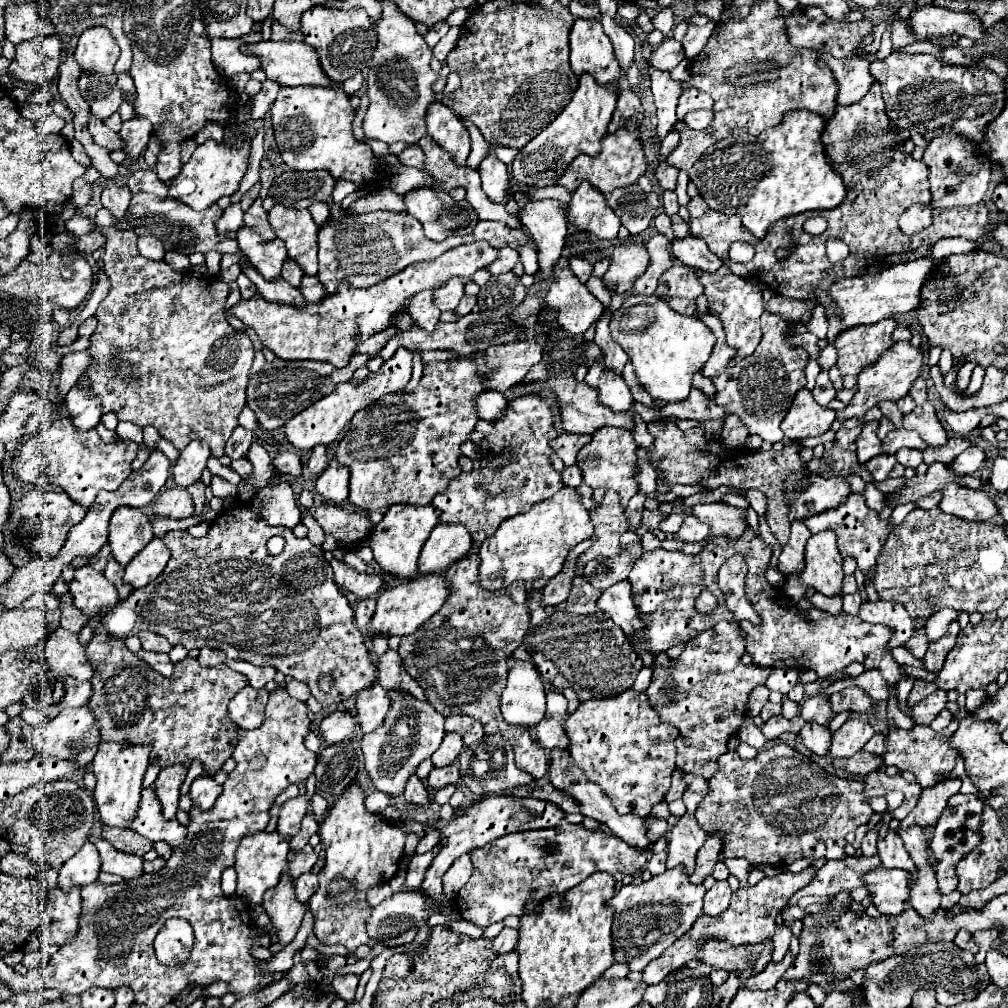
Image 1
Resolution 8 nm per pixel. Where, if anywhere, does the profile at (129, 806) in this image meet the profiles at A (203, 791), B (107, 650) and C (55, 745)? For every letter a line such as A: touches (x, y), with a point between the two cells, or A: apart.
A: apart
B: touches (131, 745)
C: touches (95, 754)

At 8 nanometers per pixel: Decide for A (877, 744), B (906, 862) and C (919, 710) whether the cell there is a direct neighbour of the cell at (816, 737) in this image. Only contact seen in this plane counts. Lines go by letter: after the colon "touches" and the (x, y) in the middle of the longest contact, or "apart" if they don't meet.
A: apart
B: apart
C: apart

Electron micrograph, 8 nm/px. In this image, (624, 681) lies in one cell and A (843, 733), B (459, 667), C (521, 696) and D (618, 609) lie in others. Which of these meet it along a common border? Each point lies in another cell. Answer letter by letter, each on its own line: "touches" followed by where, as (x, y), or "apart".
A: apart
B: touches (528, 627)
C: touches (537, 669)
D: touches (608, 616)

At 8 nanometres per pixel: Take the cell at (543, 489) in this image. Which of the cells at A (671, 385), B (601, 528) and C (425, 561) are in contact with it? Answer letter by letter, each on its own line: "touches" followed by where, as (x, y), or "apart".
A: apart
B: apart
C: touches (459, 524)

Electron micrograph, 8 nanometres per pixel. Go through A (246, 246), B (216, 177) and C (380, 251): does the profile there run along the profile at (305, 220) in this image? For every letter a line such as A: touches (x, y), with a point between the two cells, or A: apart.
A: touches (284, 245)
B: apart
C: touches (317, 250)

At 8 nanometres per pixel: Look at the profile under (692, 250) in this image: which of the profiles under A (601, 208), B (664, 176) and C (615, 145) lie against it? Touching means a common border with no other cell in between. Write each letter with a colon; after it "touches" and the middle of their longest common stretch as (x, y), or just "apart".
A: apart
B: apart
C: apart

